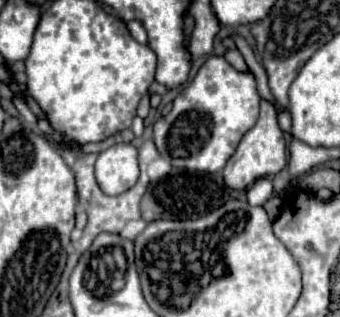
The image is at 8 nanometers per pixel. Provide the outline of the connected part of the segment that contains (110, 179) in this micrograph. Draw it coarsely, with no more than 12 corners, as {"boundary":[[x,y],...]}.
{"boundary":[[115,144],[93,168],[105,194],[137,182],[137,148]]}

